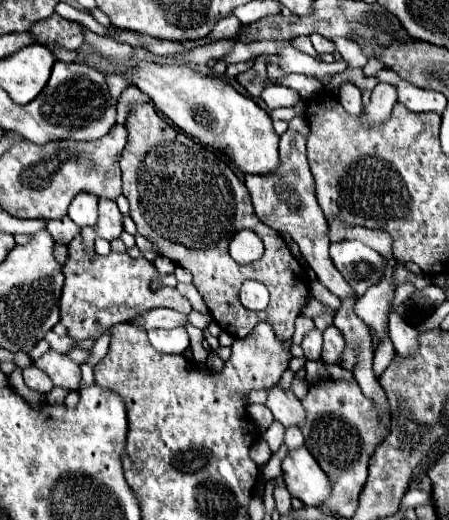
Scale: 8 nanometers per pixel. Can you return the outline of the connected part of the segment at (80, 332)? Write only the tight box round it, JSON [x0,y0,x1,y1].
[60,235,192,341]

